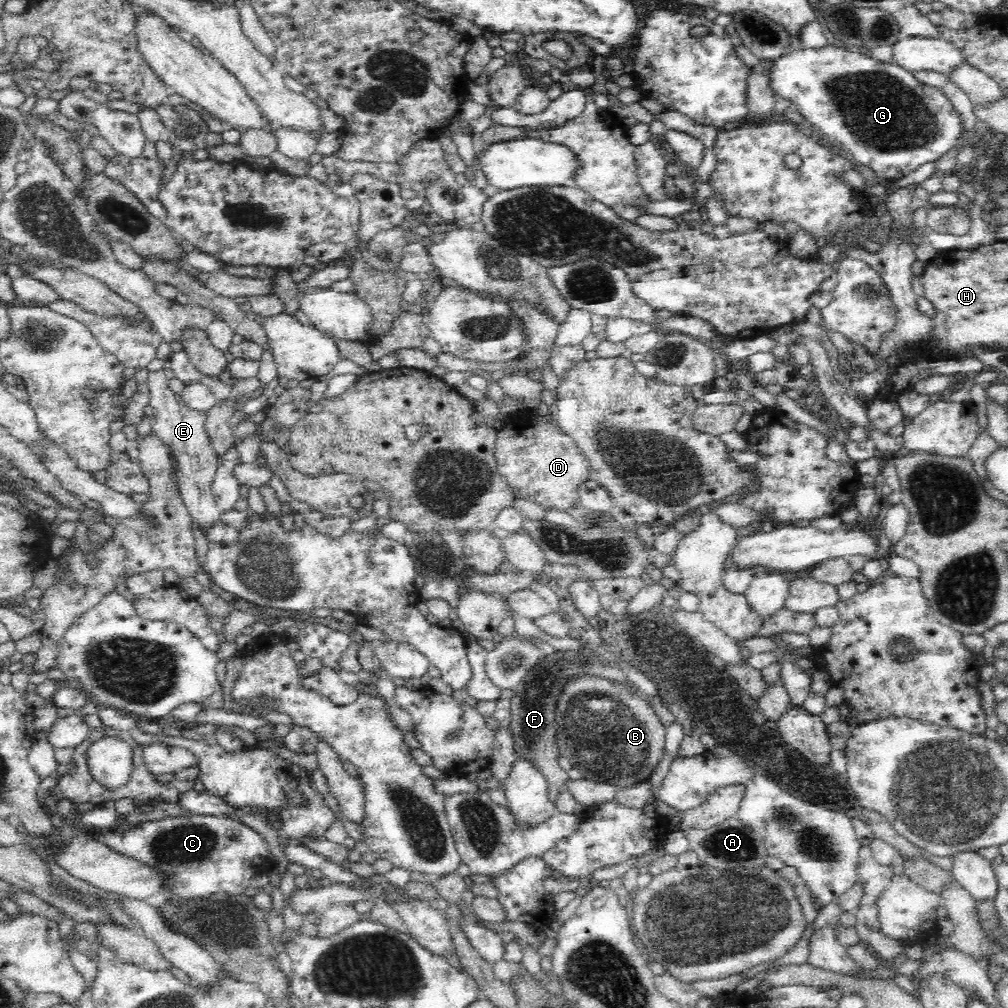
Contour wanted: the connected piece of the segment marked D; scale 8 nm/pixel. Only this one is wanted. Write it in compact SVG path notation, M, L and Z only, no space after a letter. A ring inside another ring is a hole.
M522 398L518 400L521 404L514 412L520 412L520 414L512 416L510 422L507 418L507 425L505 423L505 426L497 431L495 457L498 461L498 472L506 477L508 485L512 487L515 499L534 501L542 506L546 512L566 511L579 502L578 486L591 479L589 461L582 454L578 445L574 443L574 440L558 429L550 416L541 416L536 405L526 407ZM516 428L536 428L536 434L520 434Z

